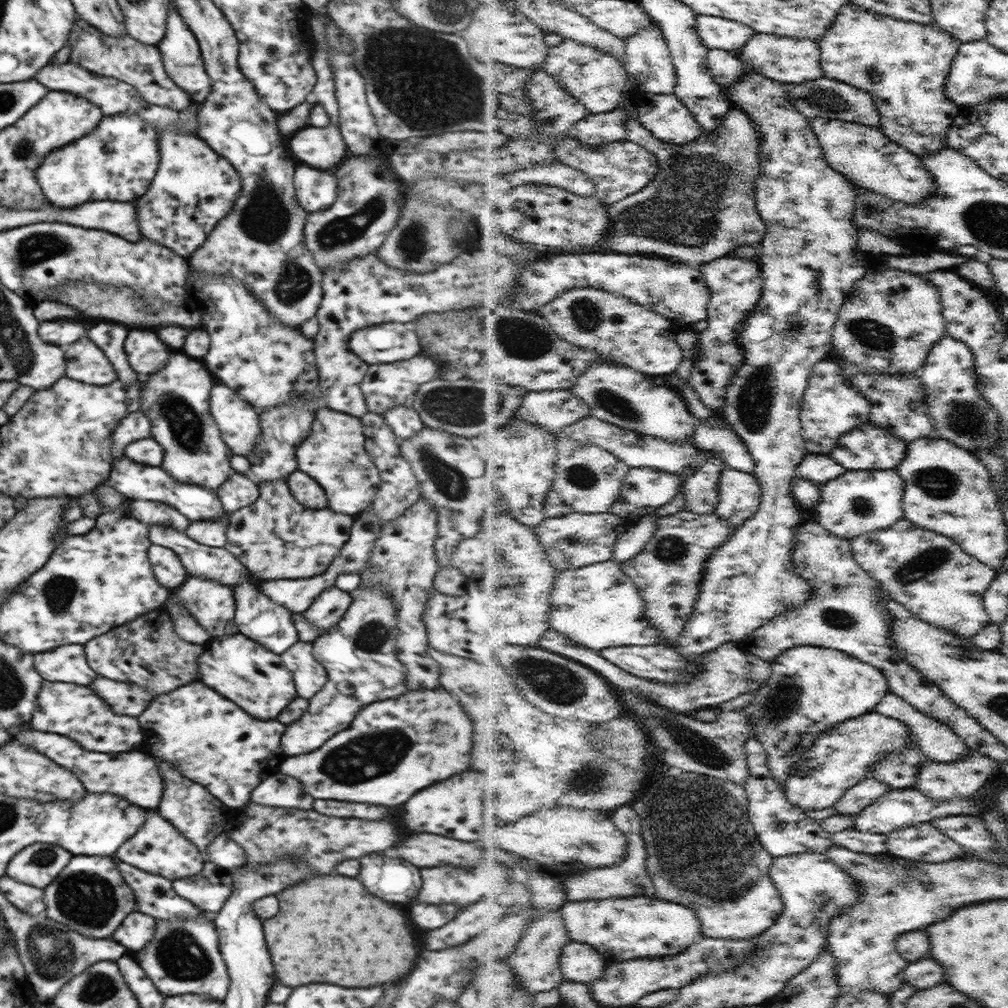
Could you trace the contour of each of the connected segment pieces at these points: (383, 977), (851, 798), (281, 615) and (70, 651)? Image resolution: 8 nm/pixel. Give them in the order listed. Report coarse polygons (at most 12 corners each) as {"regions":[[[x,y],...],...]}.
{"regions":[[[354,878],[282,890],[286,986],[368,988],[416,964],[402,912]],[[869,777],[852,788],[835,807],[858,815],[892,791],[890,784]],[[252,573],[232,586],[240,633],[275,653],[299,641],[292,612]],[[84,645],[35,654],[34,668],[50,682],[88,686],[97,676]]]}

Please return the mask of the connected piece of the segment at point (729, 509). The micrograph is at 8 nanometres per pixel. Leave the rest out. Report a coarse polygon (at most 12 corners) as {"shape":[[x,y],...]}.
{"shape":[[726,467],[717,510],[733,528],[759,514],[763,485]]}

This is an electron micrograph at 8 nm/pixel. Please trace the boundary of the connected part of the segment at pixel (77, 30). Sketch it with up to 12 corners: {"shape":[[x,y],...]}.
{"shape":[[76,14],[69,61],[133,86],[150,104],[194,104],[157,45],[100,32]]}

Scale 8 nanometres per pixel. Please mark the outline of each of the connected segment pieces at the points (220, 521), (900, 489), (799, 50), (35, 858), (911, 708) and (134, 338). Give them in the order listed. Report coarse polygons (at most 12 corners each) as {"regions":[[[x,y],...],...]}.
{"regions":[[[229,515],[194,520],[186,536],[214,548],[227,544]],[[899,469],[827,482],[817,520],[842,538],[907,517]],[[757,33],[747,66],[780,82],[825,76],[821,42]],[[38,842],[16,854],[5,875],[46,888],[73,857]],[[890,693],[878,712],[908,722],[924,759],[951,763],[970,749],[954,730]],[[132,330],[124,341],[130,367],[141,378],[168,364],[154,332]]]}

